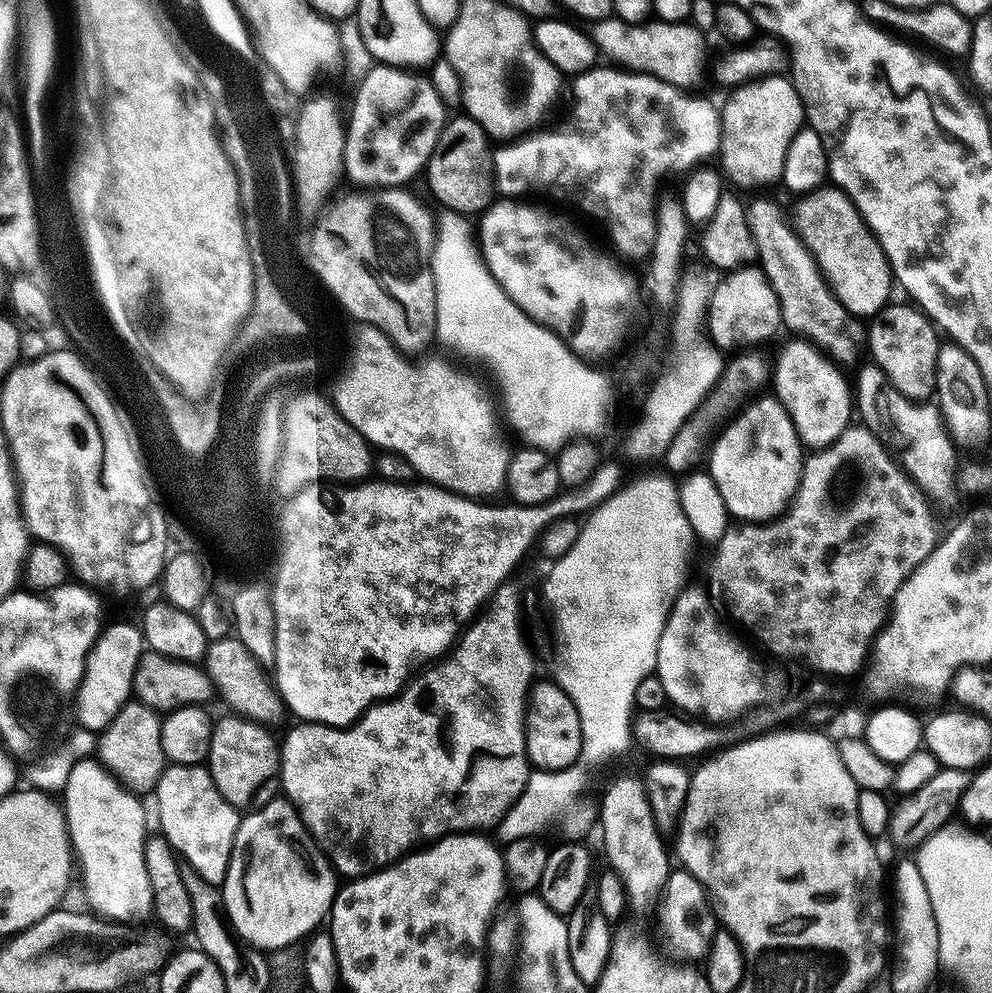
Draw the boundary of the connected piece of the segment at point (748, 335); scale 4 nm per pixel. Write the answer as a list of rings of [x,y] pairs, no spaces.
[[[749,266],[729,271],[721,279],[720,285],[714,290],[710,298],[710,306],[706,317],[706,335],[716,348],[740,348],[736,350],[752,350],[755,344],[764,344],[776,331],[781,331],[780,300],[774,294],[770,282],[765,278],[759,267]]]

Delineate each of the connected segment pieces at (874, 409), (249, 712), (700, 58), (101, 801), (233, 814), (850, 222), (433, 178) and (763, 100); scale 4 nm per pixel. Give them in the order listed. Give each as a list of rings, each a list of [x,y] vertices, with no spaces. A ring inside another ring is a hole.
[[[874,362],[867,363],[861,363],[855,369],[856,380],[854,376],[854,408],[859,419],[860,416],[864,419],[861,420],[863,427],[876,433],[885,445],[895,449],[904,471],[924,489],[925,493],[934,498],[950,495],[952,484],[954,488],[954,475],[958,470],[956,448],[948,437],[950,432],[939,407],[932,402],[921,402],[903,396],[897,388],[889,384],[888,375],[878,365]]]
[[[235,635],[223,636],[221,640],[213,640],[209,643],[208,652],[204,655],[202,667],[211,677],[213,685],[220,688],[224,694],[224,700],[229,704],[231,711],[257,720],[265,726],[273,726],[286,716],[286,705],[280,698],[280,693],[275,683],[266,673],[265,665],[259,664],[246,650],[246,646]]]
[[[611,16],[595,21],[588,33],[597,51],[614,59],[611,61],[618,63],[623,69],[656,76],[675,88],[691,89],[691,84],[698,83],[706,76],[706,66],[703,66],[706,36],[691,22],[666,24],[651,20],[645,24],[630,24]]]
[[[80,758],[69,767],[69,777],[66,778],[66,784],[62,789],[62,803],[64,805],[64,815],[68,819],[68,832],[72,836],[72,851],[75,859],[84,867],[84,896],[88,899],[87,907],[91,909],[95,915],[109,921],[115,922],[121,926],[133,926],[139,920],[144,920],[147,916],[153,915],[152,911],[152,890],[150,888],[150,874],[146,868],[146,854],[144,853],[144,843],[148,841],[150,829],[148,829],[148,816],[144,813],[144,804],[139,795],[132,788],[125,786],[112,772],[104,766],[99,759],[96,758]]]
[[[168,764],[160,775],[154,789],[156,796],[156,812],[160,815],[160,828],[172,851],[182,857],[187,867],[193,868],[206,882],[220,886],[226,878],[226,870],[230,862],[230,854],[234,846],[236,831],[242,819],[241,813],[218,790],[211,772],[207,767],[198,764]]]
[[[825,186],[797,200],[800,201],[796,204],[796,216],[794,212],[796,232],[816,259],[820,273],[838,302],[842,302],[842,306],[846,306],[854,317],[875,316],[889,303],[891,296],[888,295],[894,289],[894,277],[882,246],[868,229],[852,199],[841,188]]]
[[[467,114],[453,115],[445,124],[442,134],[436,143],[434,154],[428,160],[426,177],[428,176],[428,188],[432,196],[447,211],[452,214],[459,214],[465,218],[475,217],[483,213],[484,209],[494,200],[494,148],[490,143],[490,137],[484,127]]]
[[[787,75],[763,76],[760,80],[752,80],[742,84],[731,93],[732,96],[722,104],[720,117],[720,151],[719,160],[724,162],[724,168],[740,184],[772,184],[781,179],[784,174],[786,152],[790,142],[801,129],[805,127],[806,117],[804,104],[798,98],[798,90],[793,86]]]

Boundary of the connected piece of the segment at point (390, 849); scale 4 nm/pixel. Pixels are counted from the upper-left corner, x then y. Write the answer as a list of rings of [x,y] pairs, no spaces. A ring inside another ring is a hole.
[[[505,582],[498,586],[498,590],[483,611],[479,613],[478,618],[473,619],[461,631],[454,647],[443,659],[425,667],[419,675],[409,679],[395,696],[372,705],[371,708],[364,711],[364,715],[356,723],[350,724],[346,728],[331,728],[328,724],[296,722],[296,725],[285,734],[284,740],[282,736],[279,778],[283,795],[300,813],[302,822],[308,827],[308,833],[312,835],[321,852],[328,857],[333,868],[341,877],[369,876],[374,871],[395,864],[409,850],[415,849],[425,842],[435,842],[441,836],[488,830],[484,828],[495,829],[499,825],[500,819],[508,813],[510,806],[527,786],[530,779],[530,761],[526,735],[526,713],[530,703],[530,693],[534,687],[534,681],[537,679],[537,677],[535,678],[536,656],[532,653],[527,638],[524,637],[524,624],[520,621],[520,588],[512,583]]]

